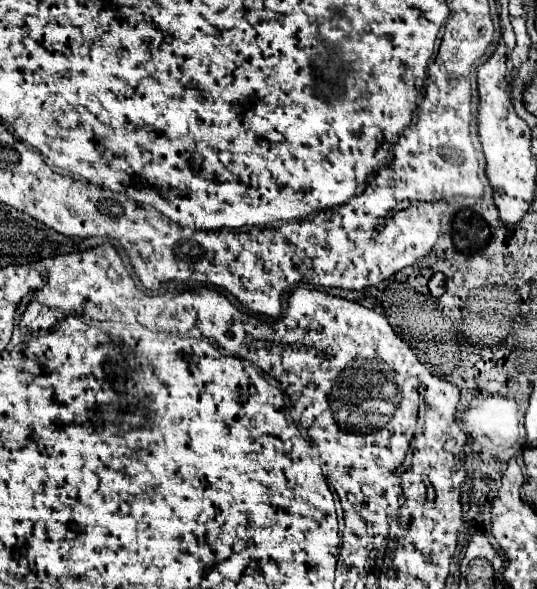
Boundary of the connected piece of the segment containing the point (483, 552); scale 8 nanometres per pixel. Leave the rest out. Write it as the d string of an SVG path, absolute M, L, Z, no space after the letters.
M474 534L474 538L470 540L468 550L466 550L466 556L464 556L462 562L472 562L474 558L486 558L494 566L496 572L502 568L500 554L492 548L492 544L488 542L488 538L484 534Z

